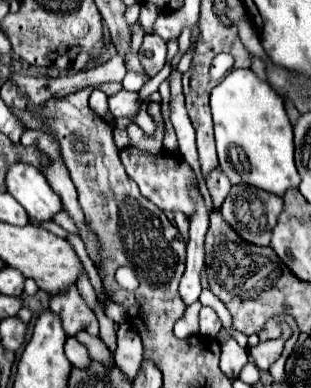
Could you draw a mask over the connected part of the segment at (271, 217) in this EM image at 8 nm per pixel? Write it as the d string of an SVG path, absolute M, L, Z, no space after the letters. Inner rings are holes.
M234 185L220 209L224 221L248 243L254 245L270 245L272 229L278 223L278 215L282 213L284 201L272 193L266 193L262 189L254 189L250 185Z

